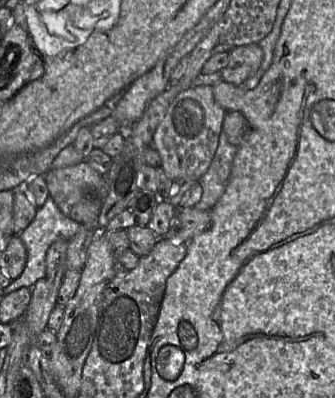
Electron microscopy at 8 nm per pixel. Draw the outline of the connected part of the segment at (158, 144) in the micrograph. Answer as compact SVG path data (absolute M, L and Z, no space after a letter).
M211 85L192 86L173 99L152 140L153 148L161 157L162 169L170 180L198 182L207 172L218 147L225 113L215 100Z

